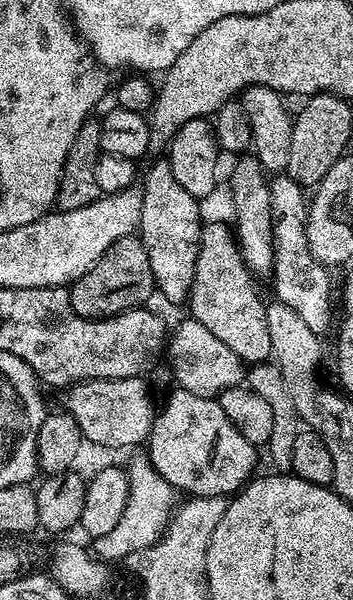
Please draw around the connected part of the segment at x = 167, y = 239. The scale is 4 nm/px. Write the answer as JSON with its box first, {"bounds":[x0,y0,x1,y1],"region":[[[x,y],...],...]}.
{"bounds":[138,159,204,304],"region":[[[166,159],[151,165],[140,190],[142,203],[138,235],[149,253],[155,288],[168,302],[183,304],[189,298],[194,280],[200,233],[204,225],[203,220],[200,221],[199,200],[181,188]]]}

